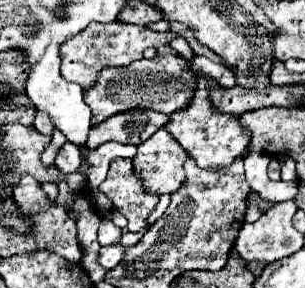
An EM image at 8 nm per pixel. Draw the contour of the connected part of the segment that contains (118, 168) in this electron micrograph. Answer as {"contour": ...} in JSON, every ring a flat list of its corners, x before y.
{"contour":[[116,158,110,164,106,180,98,186,106,194,114,208,128,218,128,230,140,232,146,224,146,218,154,212,160,196,144,188,142,180,134,172,132,160]]}

